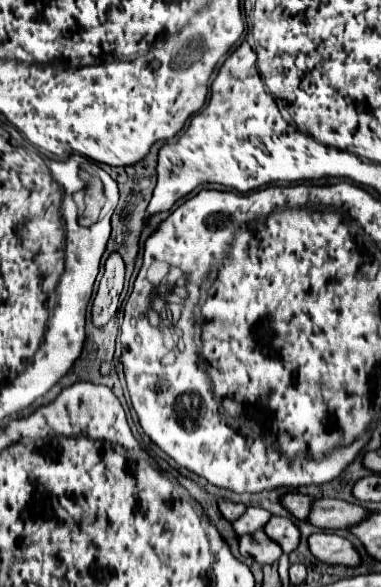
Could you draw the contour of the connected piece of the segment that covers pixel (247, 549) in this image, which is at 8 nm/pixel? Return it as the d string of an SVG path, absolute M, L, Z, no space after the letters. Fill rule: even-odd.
M255 531L253 535L239 537L239 551L243 557L253 557L257 563L275 563L283 555L281 547L267 537L265 531Z

